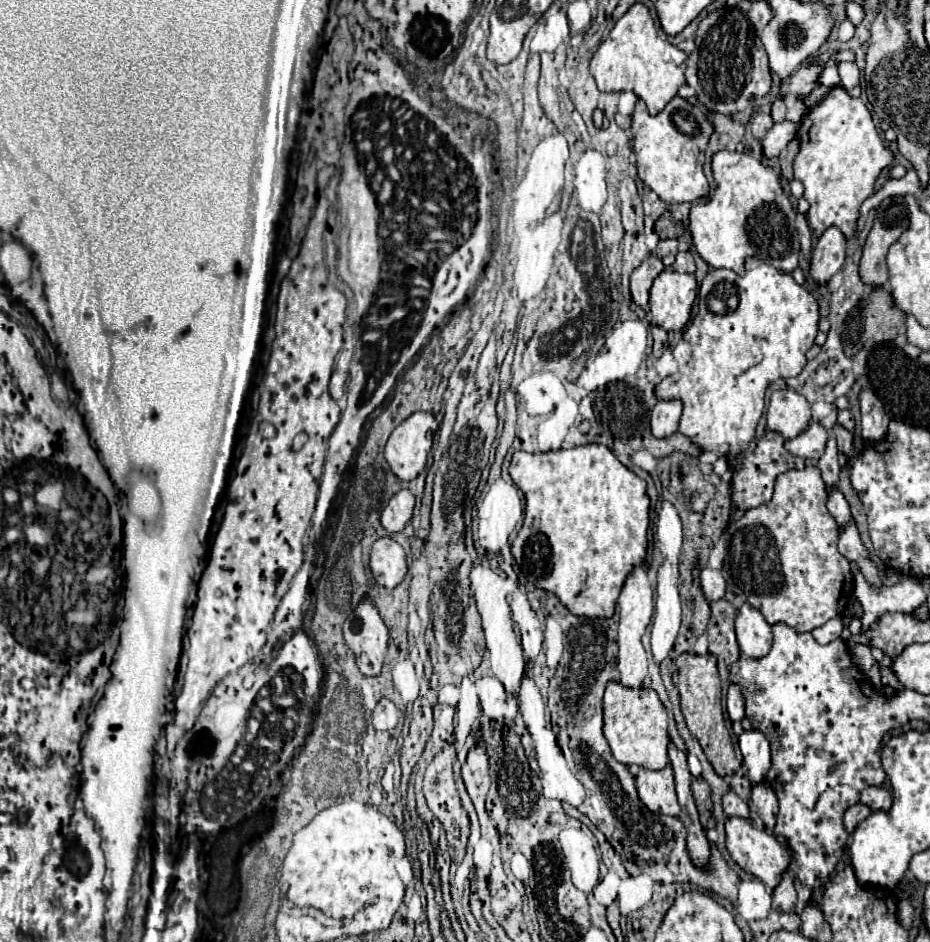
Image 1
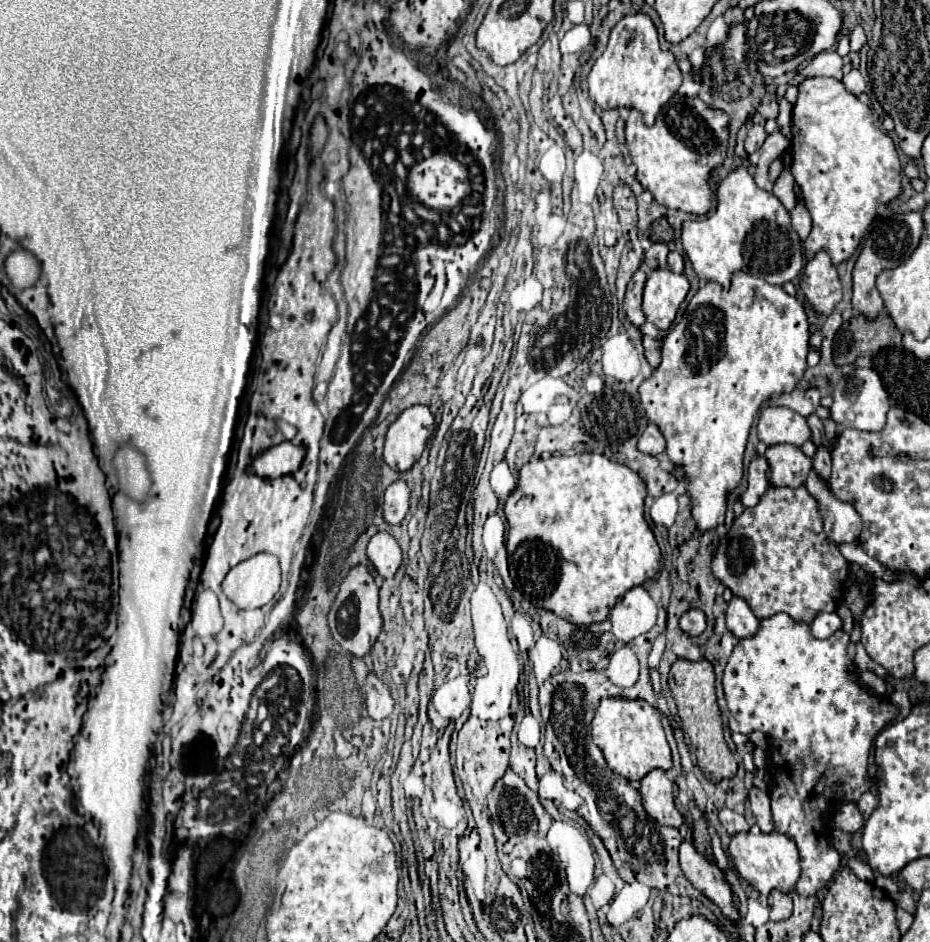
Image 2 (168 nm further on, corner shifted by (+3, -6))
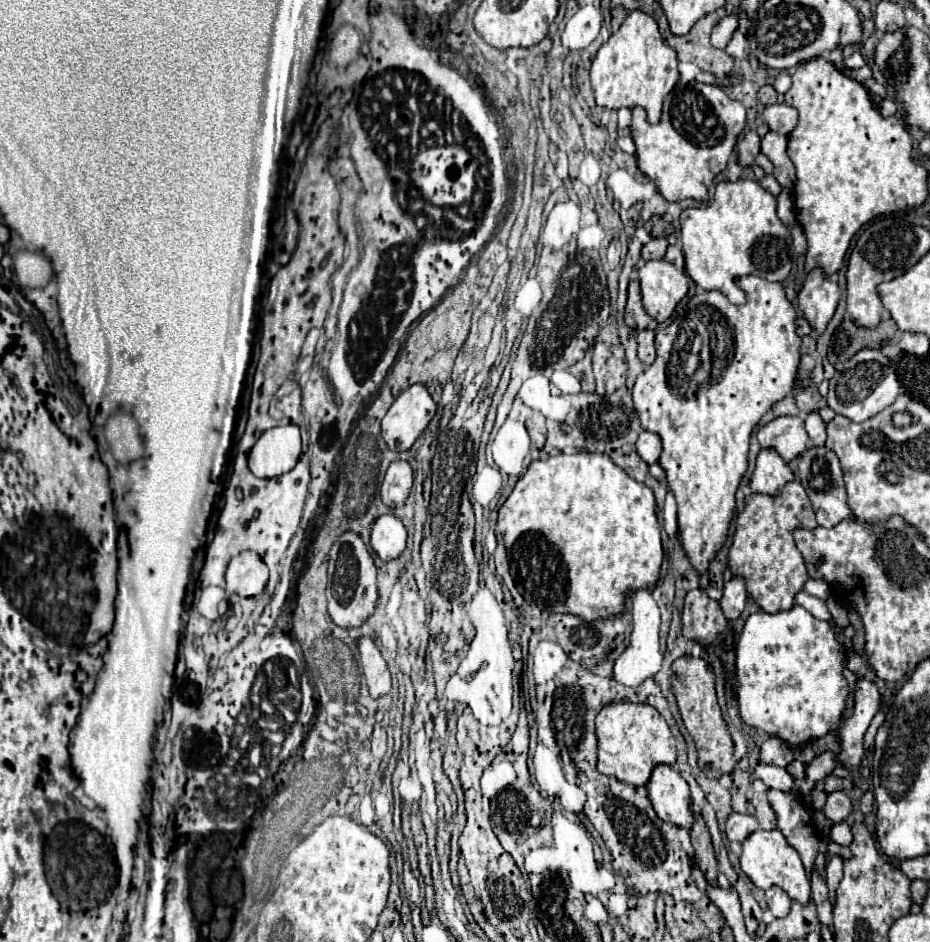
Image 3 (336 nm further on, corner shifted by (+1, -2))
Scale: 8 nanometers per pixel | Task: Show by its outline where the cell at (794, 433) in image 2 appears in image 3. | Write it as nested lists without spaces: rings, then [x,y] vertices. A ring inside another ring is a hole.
[[[779,416],[771,420],[763,428],[759,428],[757,440],[761,448],[773,448],[775,452],[779,452],[785,462],[791,462],[811,446],[801,416]]]

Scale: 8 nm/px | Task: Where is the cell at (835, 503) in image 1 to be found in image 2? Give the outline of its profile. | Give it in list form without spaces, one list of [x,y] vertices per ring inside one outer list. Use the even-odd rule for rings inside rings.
[[[823,446],[823,448],[817,448],[815,456],[813,456],[813,470],[817,472],[817,476],[829,484],[829,478],[831,478],[831,454],[829,450]]]

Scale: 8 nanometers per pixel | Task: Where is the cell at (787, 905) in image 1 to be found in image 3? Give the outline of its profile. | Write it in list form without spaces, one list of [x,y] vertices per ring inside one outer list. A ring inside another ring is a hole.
[[[771,886],[767,892],[765,892],[765,898],[767,898],[767,904],[769,904],[769,910],[773,912],[775,918],[783,918],[789,914],[789,908],[791,908],[791,898],[787,896],[787,892],[779,886]]]

